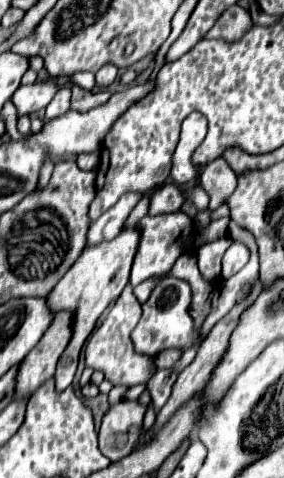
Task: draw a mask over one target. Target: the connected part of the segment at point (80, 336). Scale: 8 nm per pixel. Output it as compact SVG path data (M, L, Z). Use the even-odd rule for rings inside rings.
M126 228L110 242L104 242L104 244L98 244L98 246L86 246L84 252L80 254L78 262L74 262L70 272L66 272L66 278L62 278L62 282L58 282L58 286L54 286L54 290L46 296L46 302L48 302L48 308L50 308L52 314L58 314L58 312L74 314L72 338L70 338L66 350L62 352L58 366L56 366L56 374L54 374L56 390L64 390L72 384L74 374L76 374L76 366L78 366L80 348L82 348L84 340L94 330L98 318L108 308L108 304L114 302L114 298L128 284L130 266L132 266L136 248L138 248L138 238L140 238L138 228Z

